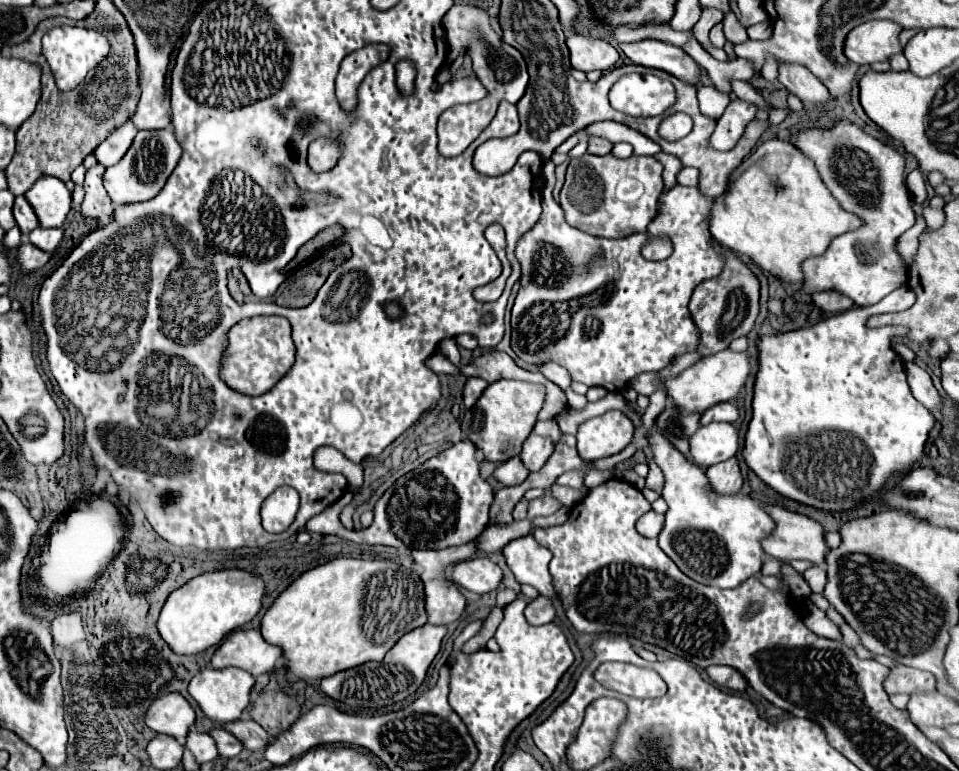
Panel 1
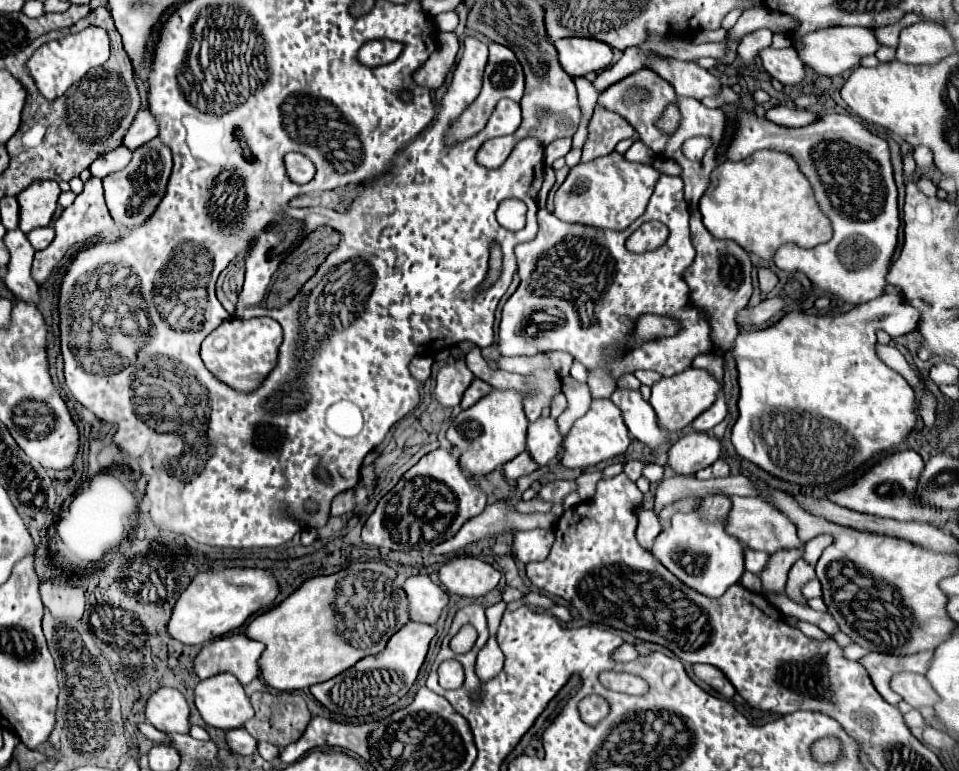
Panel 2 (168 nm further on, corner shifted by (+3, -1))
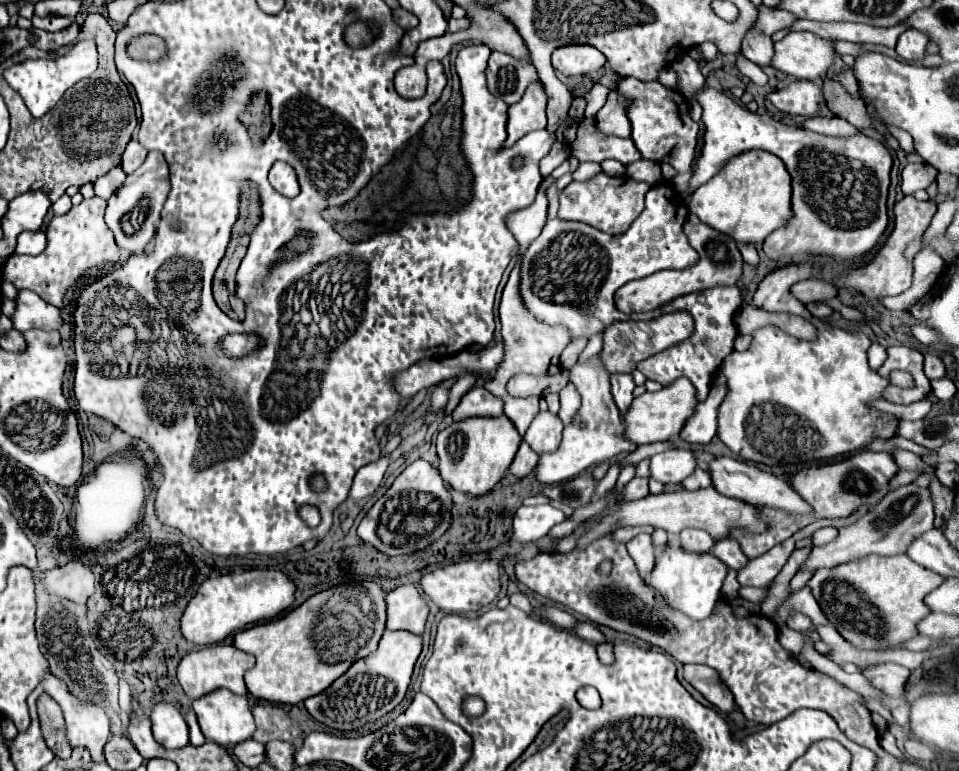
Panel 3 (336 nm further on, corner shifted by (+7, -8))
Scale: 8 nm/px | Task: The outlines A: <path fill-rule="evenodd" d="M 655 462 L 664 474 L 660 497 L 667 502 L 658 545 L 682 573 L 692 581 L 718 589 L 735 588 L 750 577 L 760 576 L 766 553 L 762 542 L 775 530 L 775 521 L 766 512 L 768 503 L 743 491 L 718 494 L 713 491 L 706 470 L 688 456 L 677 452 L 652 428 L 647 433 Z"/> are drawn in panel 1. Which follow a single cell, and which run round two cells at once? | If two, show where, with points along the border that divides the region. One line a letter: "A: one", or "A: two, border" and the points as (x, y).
A: one

